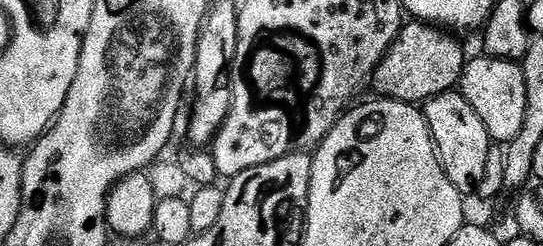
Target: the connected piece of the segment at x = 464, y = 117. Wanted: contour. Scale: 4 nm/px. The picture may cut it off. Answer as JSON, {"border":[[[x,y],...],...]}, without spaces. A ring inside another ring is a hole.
{"border":[[[459,91],[431,97],[423,102],[422,112],[432,132],[436,154],[439,155],[442,167],[446,171],[446,179],[450,179],[454,187],[458,187],[461,195],[475,194],[482,178],[486,176],[486,158],[489,157],[494,144],[486,131],[486,123],[478,119],[478,111],[474,111],[474,107],[466,103]]]}

